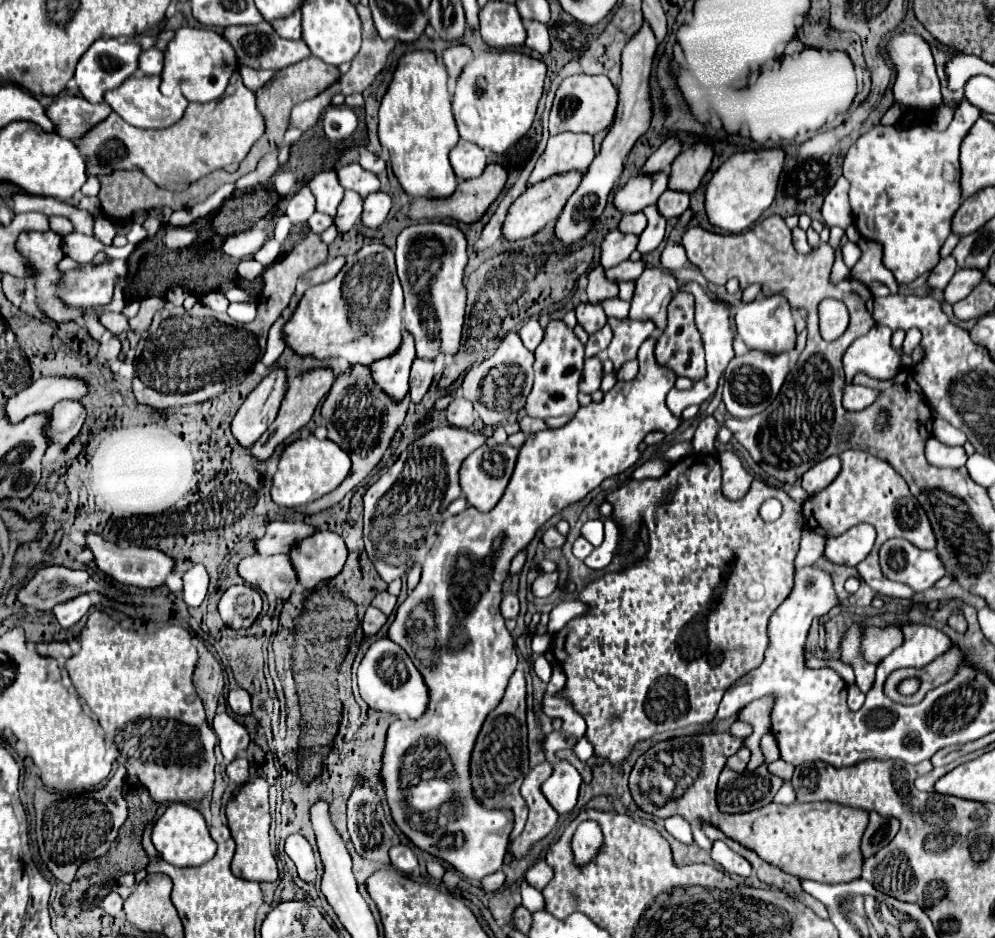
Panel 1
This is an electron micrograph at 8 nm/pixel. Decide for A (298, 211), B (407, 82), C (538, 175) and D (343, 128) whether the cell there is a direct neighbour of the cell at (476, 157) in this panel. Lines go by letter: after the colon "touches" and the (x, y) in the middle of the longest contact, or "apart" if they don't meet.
A: apart
B: touches (450, 162)
C: apart
D: apart

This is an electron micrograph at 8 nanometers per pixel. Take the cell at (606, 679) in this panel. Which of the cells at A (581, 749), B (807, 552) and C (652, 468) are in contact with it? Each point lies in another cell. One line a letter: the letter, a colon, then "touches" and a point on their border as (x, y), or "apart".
A: touches (590, 743)
B: touches (798, 548)
C: touches (653, 477)

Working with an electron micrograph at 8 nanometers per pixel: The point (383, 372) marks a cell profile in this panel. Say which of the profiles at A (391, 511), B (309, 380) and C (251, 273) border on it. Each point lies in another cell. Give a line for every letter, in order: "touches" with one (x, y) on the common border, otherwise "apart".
A: apart
B: apart
C: apart

